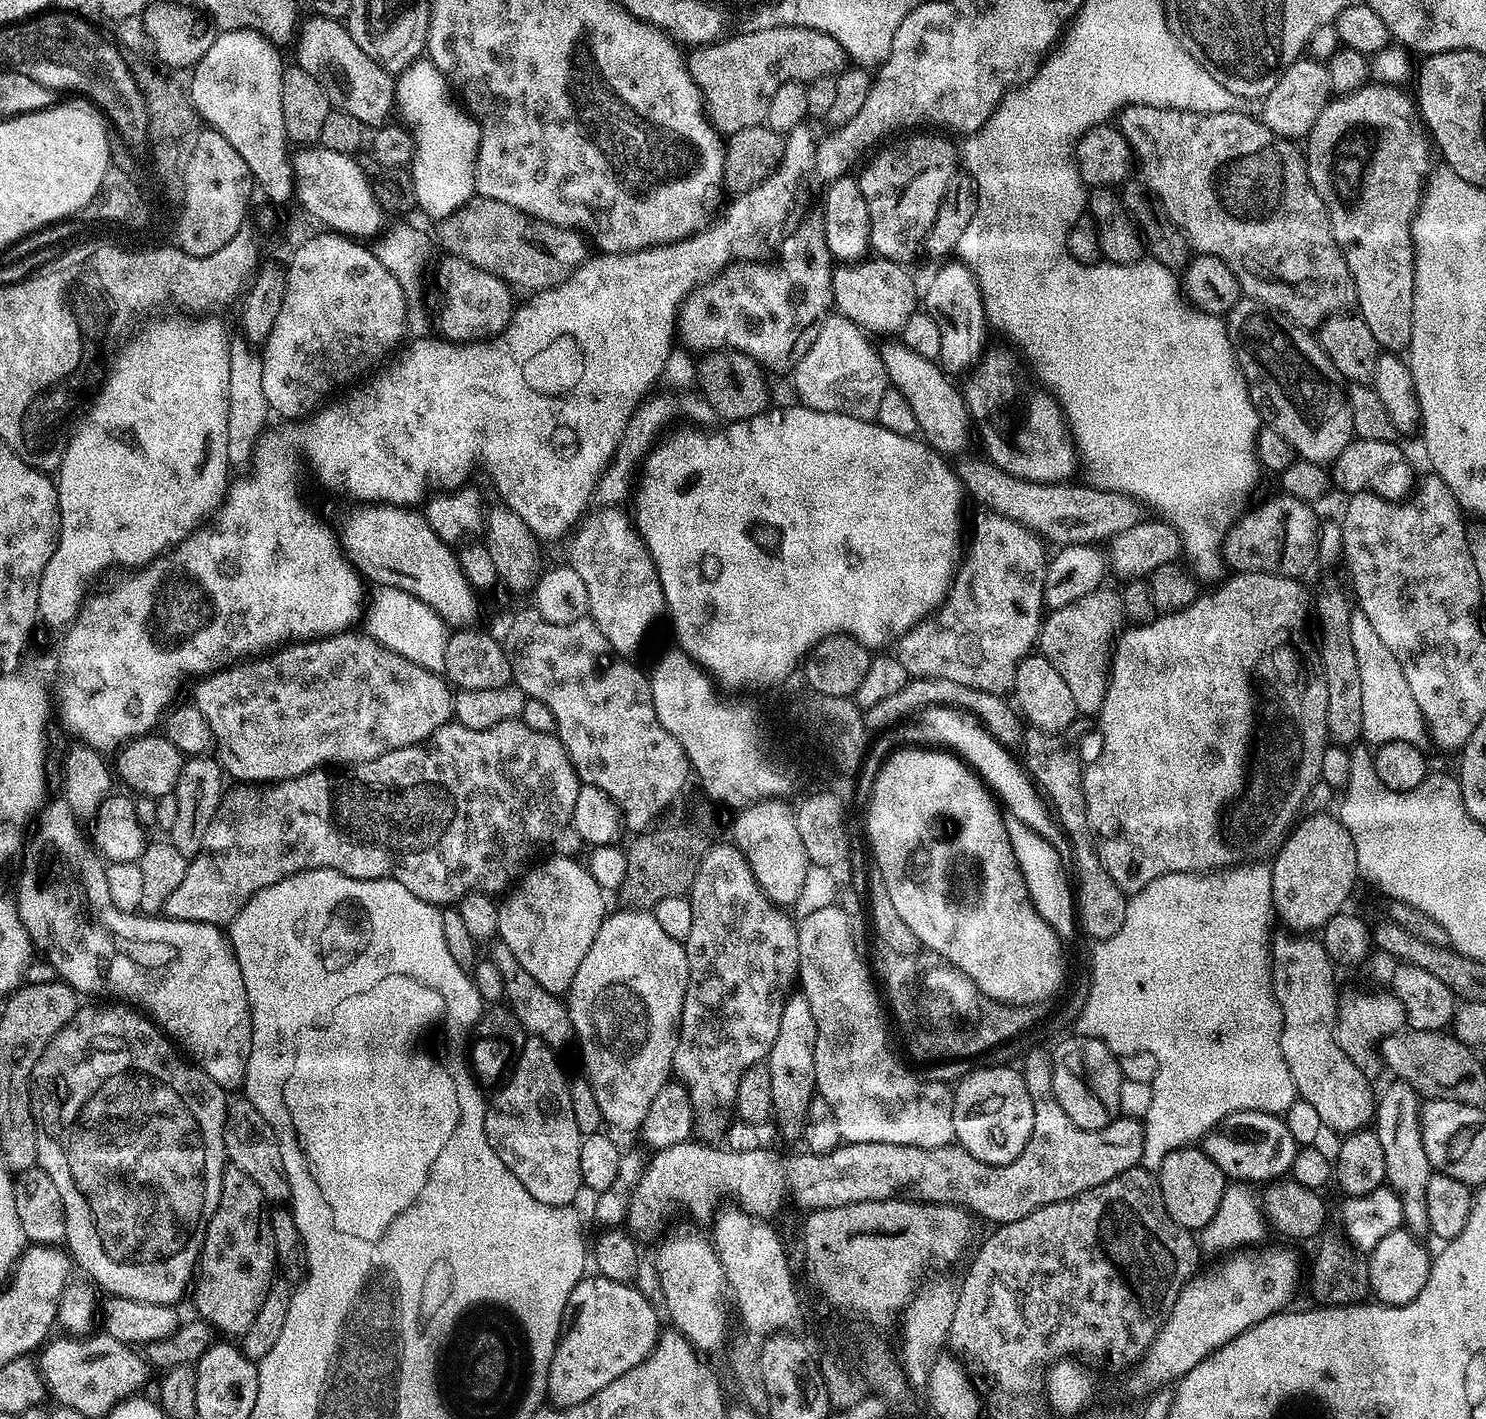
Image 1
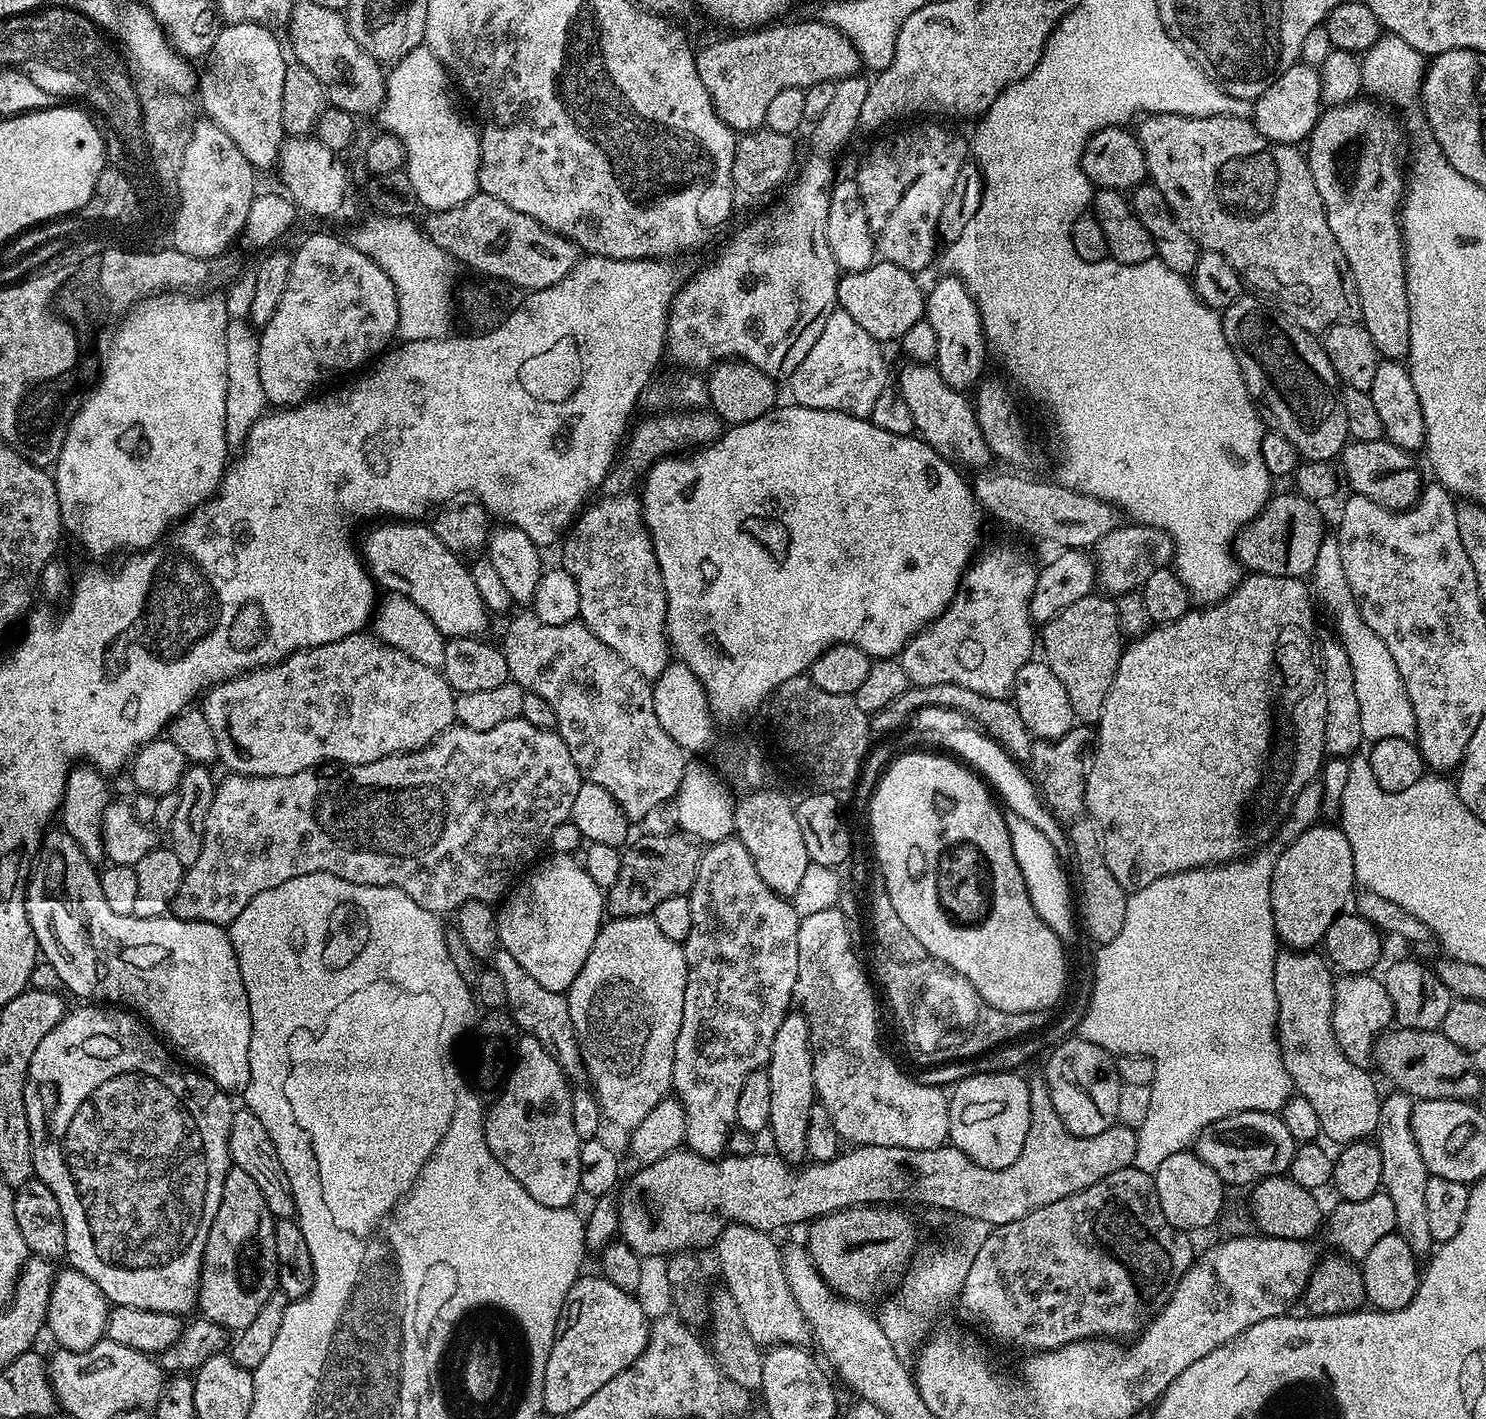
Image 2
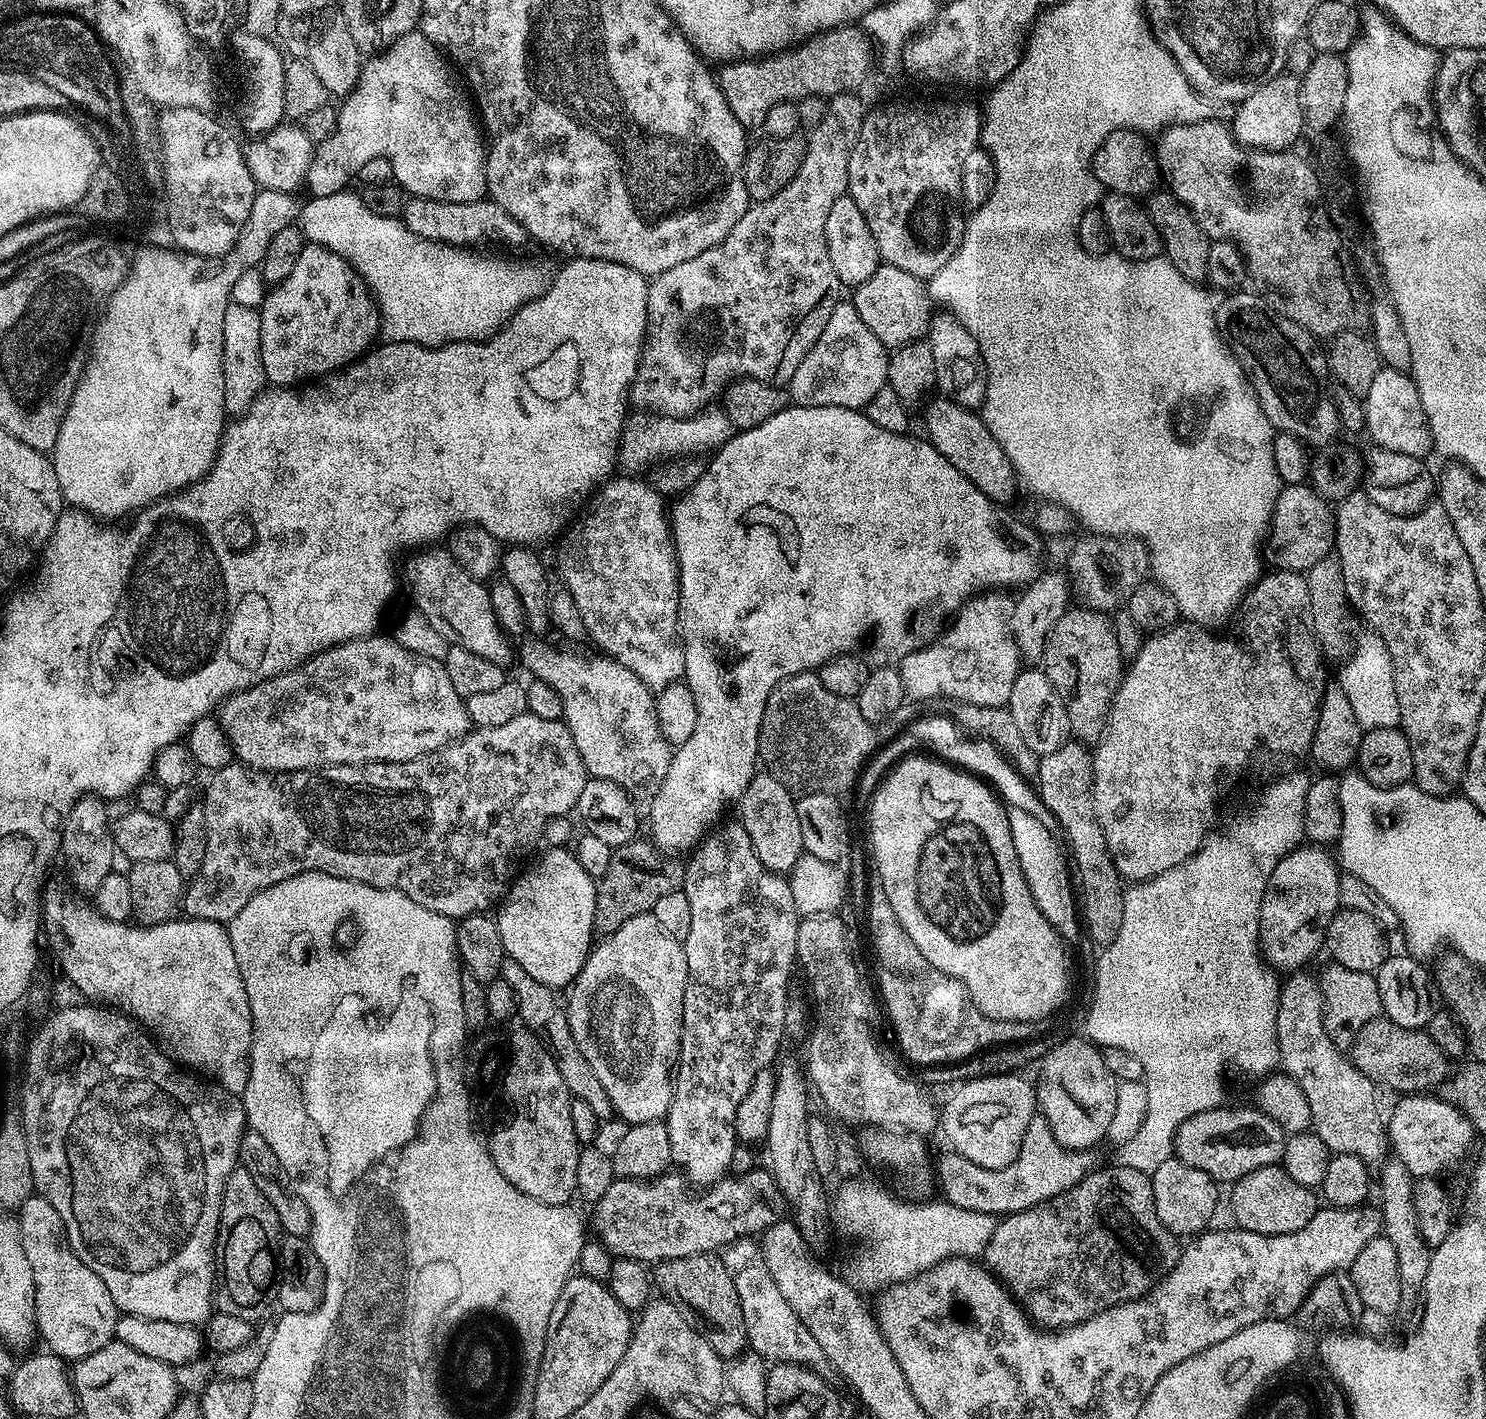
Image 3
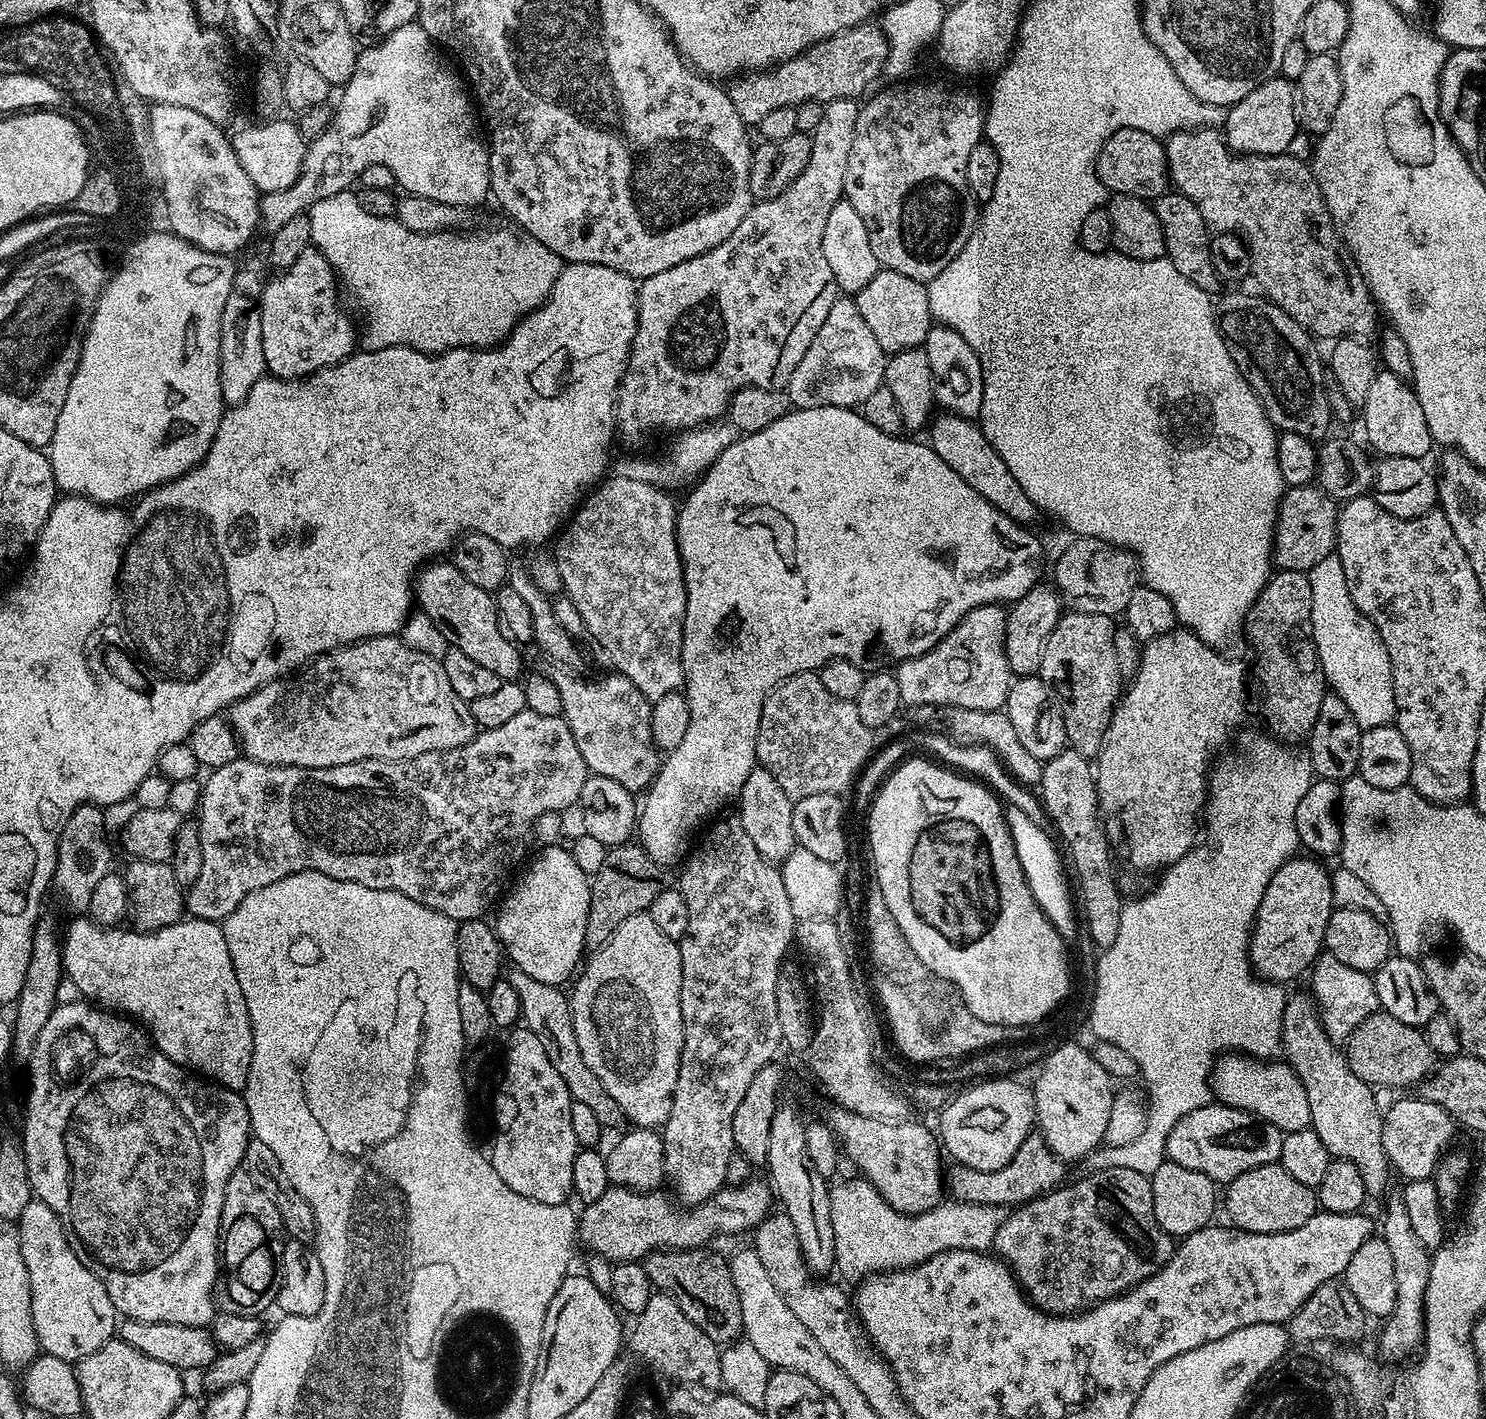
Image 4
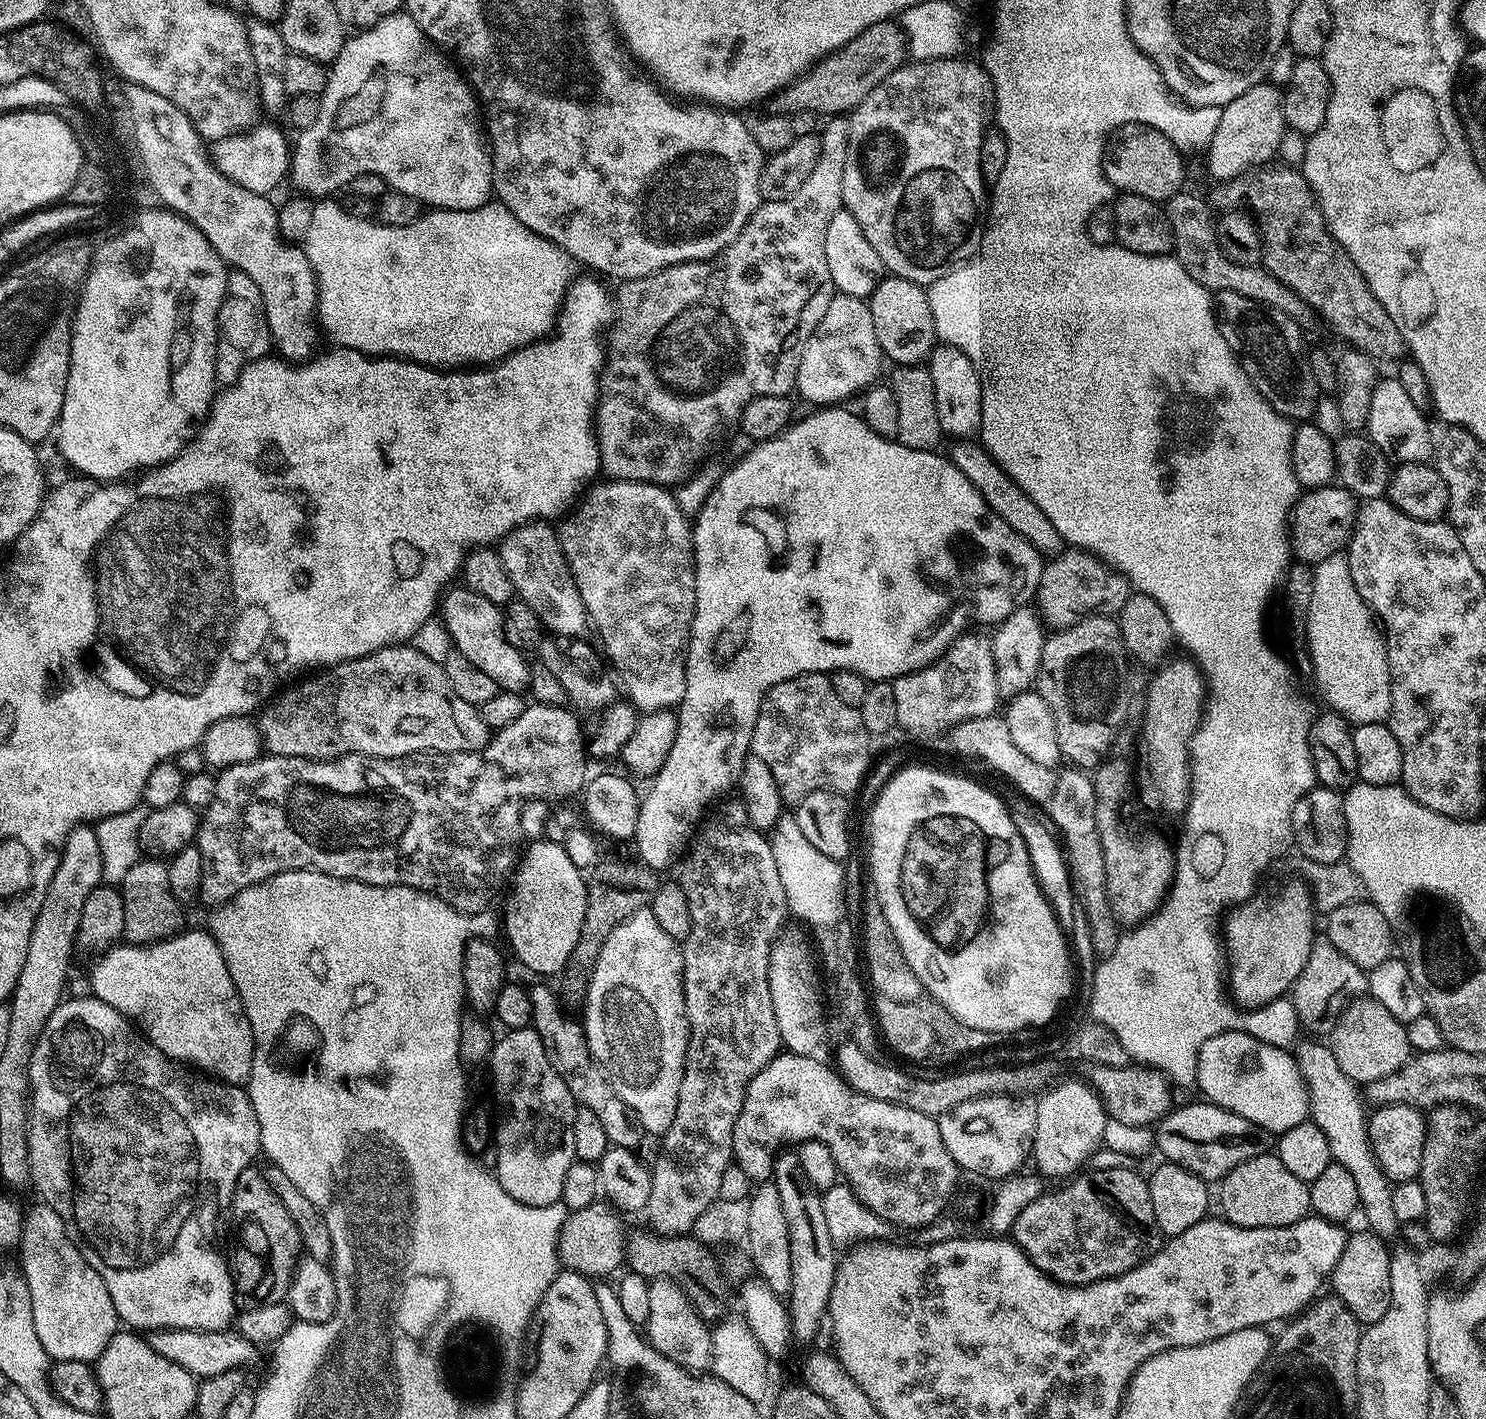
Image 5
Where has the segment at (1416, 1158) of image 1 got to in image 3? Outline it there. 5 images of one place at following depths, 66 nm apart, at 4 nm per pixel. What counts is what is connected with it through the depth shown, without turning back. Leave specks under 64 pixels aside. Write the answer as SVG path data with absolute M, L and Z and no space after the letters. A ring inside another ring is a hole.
M1388 1158L1379 1165L1378 1192L1380 1188L1380 1201L1378 1207L1384 1218L1383 1235L1394 1242L1394 1250L1398 1250L1399 1278L1405 1293L1419 1293L1426 1282L1426 1270L1430 1270L1432 1249L1422 1238L1422 1230L1418 1228L1418 1210L1414 1208L1414 1186L1416 1180L1412 1172L1399 1158Z

